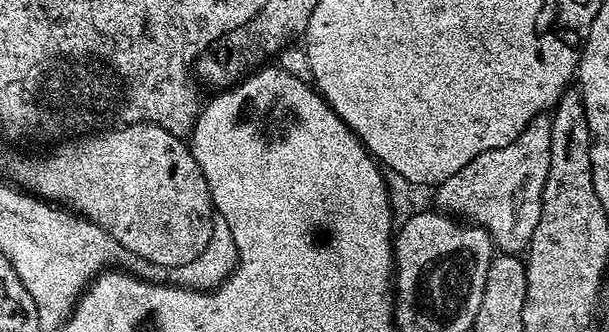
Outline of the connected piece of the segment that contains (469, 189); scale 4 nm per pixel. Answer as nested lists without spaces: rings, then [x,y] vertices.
[[[541,115],[520,132],[514,143],[470,159],[462,171],[454,171],[450,179],[435,186],[436,201],[441,205],[437,206],[453,218],[465,217],[481,225],[501,254],[520,255],[527,250],[534,227],[538,227],[546,171],[550,171],[550,120]]]

